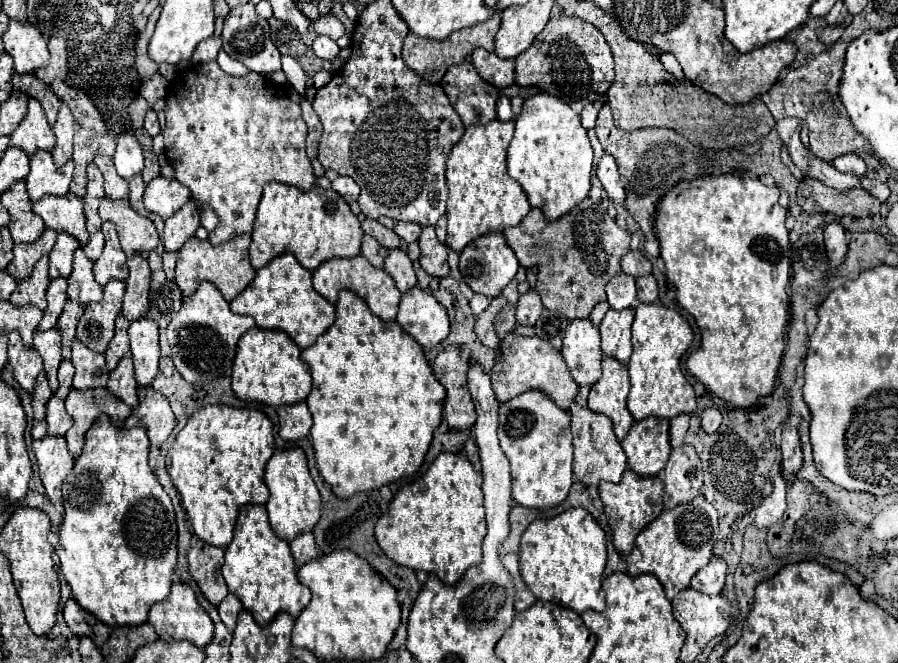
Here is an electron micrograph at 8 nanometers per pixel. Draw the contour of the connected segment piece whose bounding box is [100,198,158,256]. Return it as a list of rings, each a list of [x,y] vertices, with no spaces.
[[[110,198],[100,200],[100,218],[106,222],[112,222],[118,230],[122,250],[126,256],[132,254],[146,254],[158,246],[158,232],[156,226],[134,212],[128,204],[124,202],[112,202]]]

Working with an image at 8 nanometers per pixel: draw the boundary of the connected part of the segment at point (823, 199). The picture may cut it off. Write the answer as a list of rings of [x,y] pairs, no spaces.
[[[808,176],[798,186],[798,204],[808,214],[830,212],[840,218],[842,216],[864,218],[874,216],[880,210],[878,198],[874,198],[860,186],[846,192],[838,192],[834,188],[824,186],[820,180]]]

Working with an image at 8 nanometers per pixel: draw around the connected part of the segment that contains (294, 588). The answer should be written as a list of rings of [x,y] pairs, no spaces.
[[[246,504],[240,508],[234,540],[226,548],[222,576],[228,590],[242,600],[244,610],[252,612],[260,626],[268,626],[278,612],[288,612],[292,618],[298,618],[304,606],[310,602],[310,590],[296,578],[296,566],[288,542],[278,538],[268,524],[266,506]]]

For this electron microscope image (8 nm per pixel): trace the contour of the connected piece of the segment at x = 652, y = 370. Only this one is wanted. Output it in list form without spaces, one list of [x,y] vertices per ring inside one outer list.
[[[640,304],[634,310],[632,324],[632,344],[634,352],[628,362],[630,372],[630,394],[628,394],[628,410],[634,420],[642,420],[648,416],[674,418],[676,414],[700,414],[700,424],[706,434],[714,434],[720,426],[720,412],[716,408],[698,410],[694,388],[686,382],[680,370],[680,358],[692,344],[692,330],[676,310],[670,310],[662,304]]]

